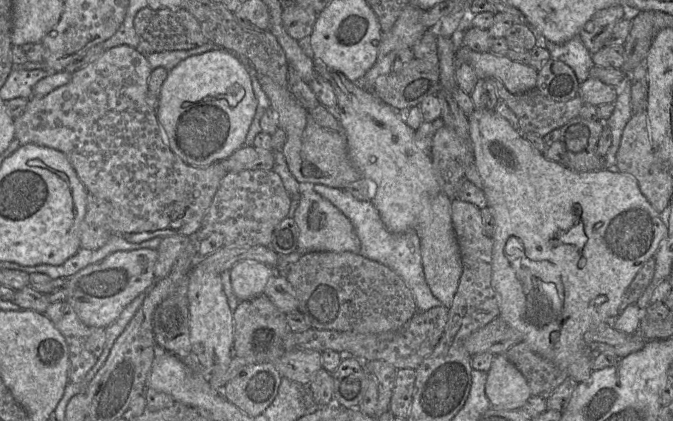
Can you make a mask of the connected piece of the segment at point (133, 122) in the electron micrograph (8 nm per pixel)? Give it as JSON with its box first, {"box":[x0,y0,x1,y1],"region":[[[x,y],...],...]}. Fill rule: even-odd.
{"box":[14,44,228,237],"region":[[[126,44],[109,48],[95,61],[72,73],[72,78],[66,85],[51,91],[45,96],[31,97],[24,113],[14,119],[15,138],[21,145],[37,144],[63,152],[71,162],[88,193],[111,204],[109,226],[113,234],[124,236],[126,234],[163,229],[162,231],[174,232],[168,234],[166,237],[174,235],[191,236],[199,230],[220,186],[221,180],[228,172],[223,167],[221,161],[206,167],[195,167],[185,163],[171,150],[166,135],[158,120],[155,108],[153,108],[148,102],[148,80],[151,72],[152,68],[147,59],[147,55],[141,53],[137,48]]]}

